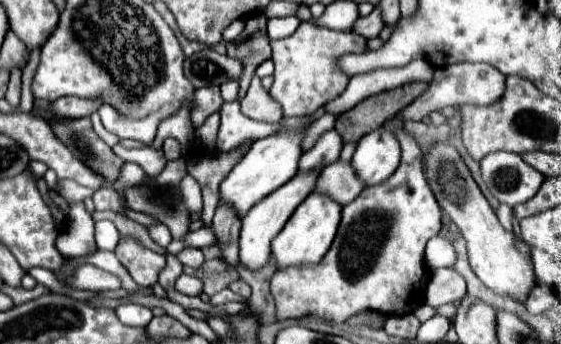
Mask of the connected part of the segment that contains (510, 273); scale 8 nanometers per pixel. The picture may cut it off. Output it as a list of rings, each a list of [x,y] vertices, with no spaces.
[[[447,142],[435,144],[429,150],[429,154],[425,156],[425,168],[427,168],[427,182],[433,190],[439,206],[457,224],[457,228],[461,230],[461,234],[467,242],[469,264],[473,268],[473,272],[479,276],[479,280],[487,288],[491,288],[495,294],[513,298],[517,302],[527,300],[531,290],[537,286],[533,262],[527,254],[517,250],[513,232],[507,232],[501,226],[501,222],[497,220],[487,198],[481,194],[479,186],[473,182],[471,172],[463,164],[459,152]]]

